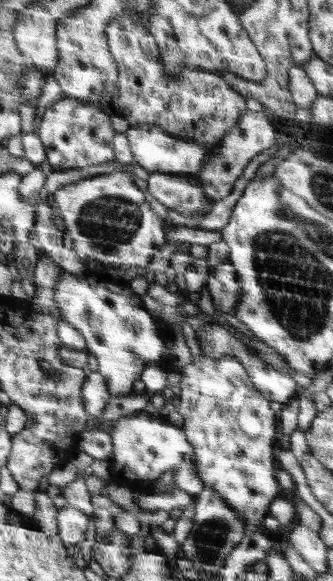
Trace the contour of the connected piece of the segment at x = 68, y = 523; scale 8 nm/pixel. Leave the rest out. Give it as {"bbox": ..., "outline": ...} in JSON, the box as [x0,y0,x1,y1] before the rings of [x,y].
{"bbox":[57,503,88,552],"outline":[[[67,503],[58,511],[57,527],[57,535],[65,543],[66,550],[73,552],[73,546],[85,540],[88,516]]]}

